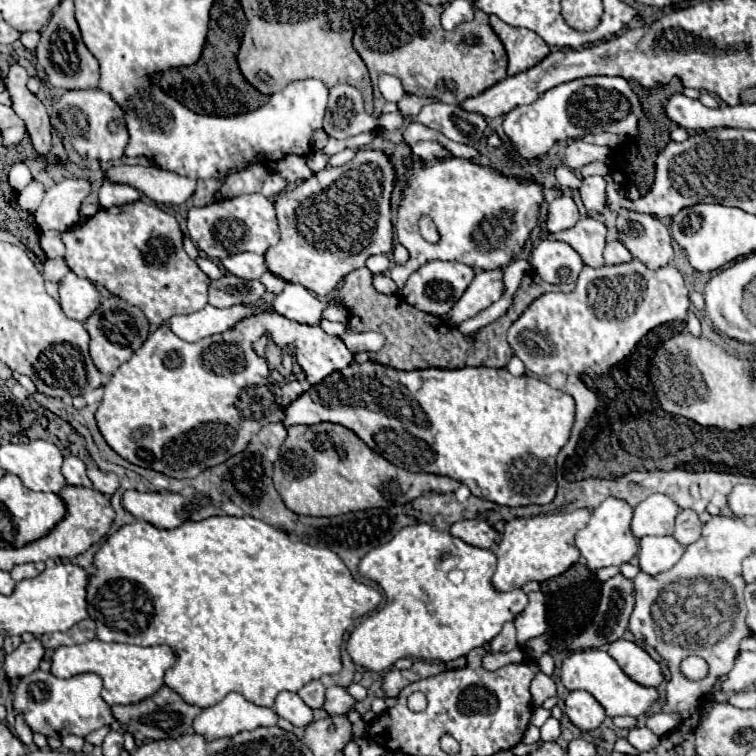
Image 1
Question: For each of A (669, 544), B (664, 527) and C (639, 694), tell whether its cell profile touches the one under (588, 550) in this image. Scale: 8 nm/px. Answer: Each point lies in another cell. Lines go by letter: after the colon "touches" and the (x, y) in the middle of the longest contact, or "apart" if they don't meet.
A: touches (638, 548)
B: touches (630, 526)
C: apart

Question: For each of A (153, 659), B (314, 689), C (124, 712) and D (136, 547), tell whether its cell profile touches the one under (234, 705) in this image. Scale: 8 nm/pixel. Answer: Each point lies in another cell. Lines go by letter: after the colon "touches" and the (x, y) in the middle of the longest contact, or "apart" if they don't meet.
A: apart
B: apart
C: touches (194, 719)
D: touches (240, 695)

